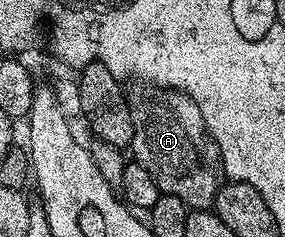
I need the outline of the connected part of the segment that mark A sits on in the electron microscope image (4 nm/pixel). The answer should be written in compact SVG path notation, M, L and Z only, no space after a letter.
M143 88L140 94L131 94L129 98L131 119L133 120L133 140L129 150L133 152L134 161L140 162L157 180L160 194L177 196L191 210L211 210L215 204L215 197L225 181L223 160L219 156L215 141L207 132L207 125L203 114L199 111L196 102L185 93L177 90L164 90L162 88Z

